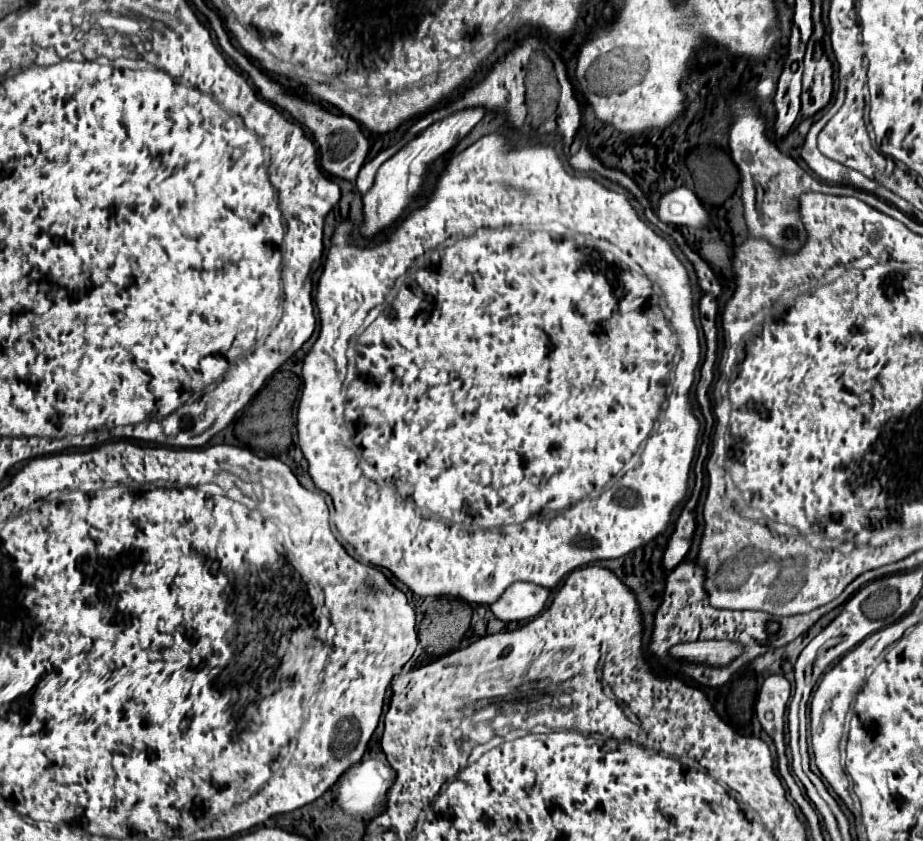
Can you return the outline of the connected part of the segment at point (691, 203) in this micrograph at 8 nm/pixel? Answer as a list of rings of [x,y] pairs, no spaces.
[[[677,187],[665,193],[659,201],[657,217],[669,225],[683,225],[695,229],[703,229],[709,223],[709,211],[687,187]]]

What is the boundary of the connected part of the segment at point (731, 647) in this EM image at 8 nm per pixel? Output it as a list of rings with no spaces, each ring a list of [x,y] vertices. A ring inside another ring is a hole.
[[[693,641],[681,643],[671,649],[671,653],[679,659],[689,661],[705,661],[709,665],[725,665],[737,655],[741,655],[741,645],[731,641]]]

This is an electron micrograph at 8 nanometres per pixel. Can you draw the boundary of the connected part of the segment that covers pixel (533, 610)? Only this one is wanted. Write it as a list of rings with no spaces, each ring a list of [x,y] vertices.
[[[513,583],[493,605],[491,611],[501,621],[523,621],[537,617],[549,599],[549,589],[533,583]]]

